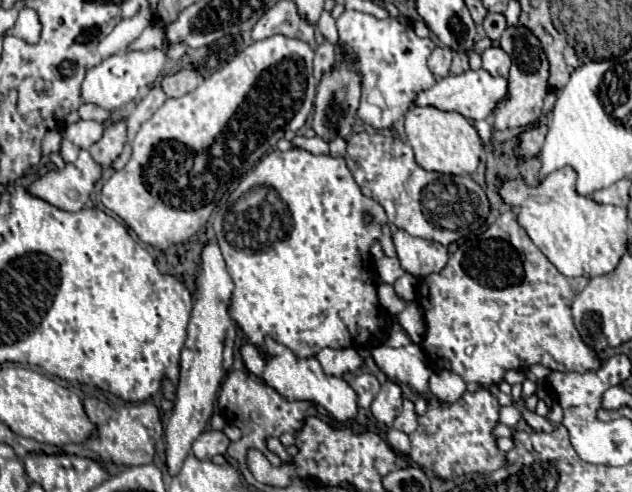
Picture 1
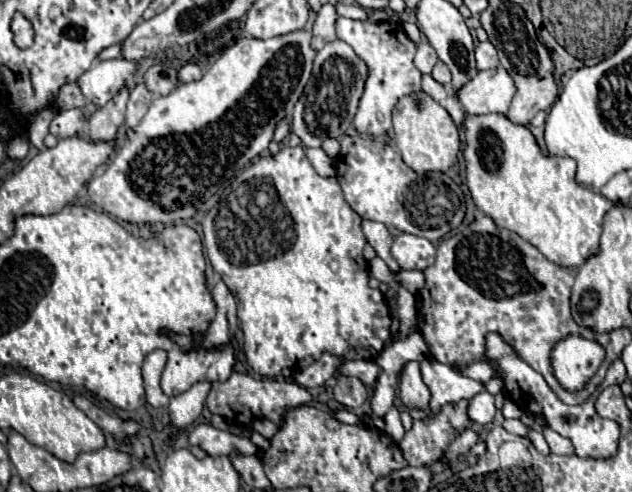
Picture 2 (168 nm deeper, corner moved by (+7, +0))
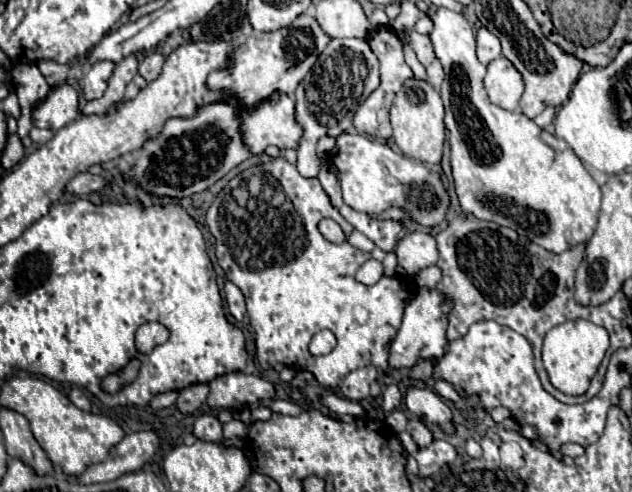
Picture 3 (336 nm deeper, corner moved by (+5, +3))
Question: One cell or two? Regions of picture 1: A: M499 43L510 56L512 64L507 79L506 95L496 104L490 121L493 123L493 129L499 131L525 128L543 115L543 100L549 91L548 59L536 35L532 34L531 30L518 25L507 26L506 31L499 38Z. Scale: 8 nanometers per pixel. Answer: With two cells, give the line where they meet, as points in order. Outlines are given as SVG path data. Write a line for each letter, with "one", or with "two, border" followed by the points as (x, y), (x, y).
A: one

